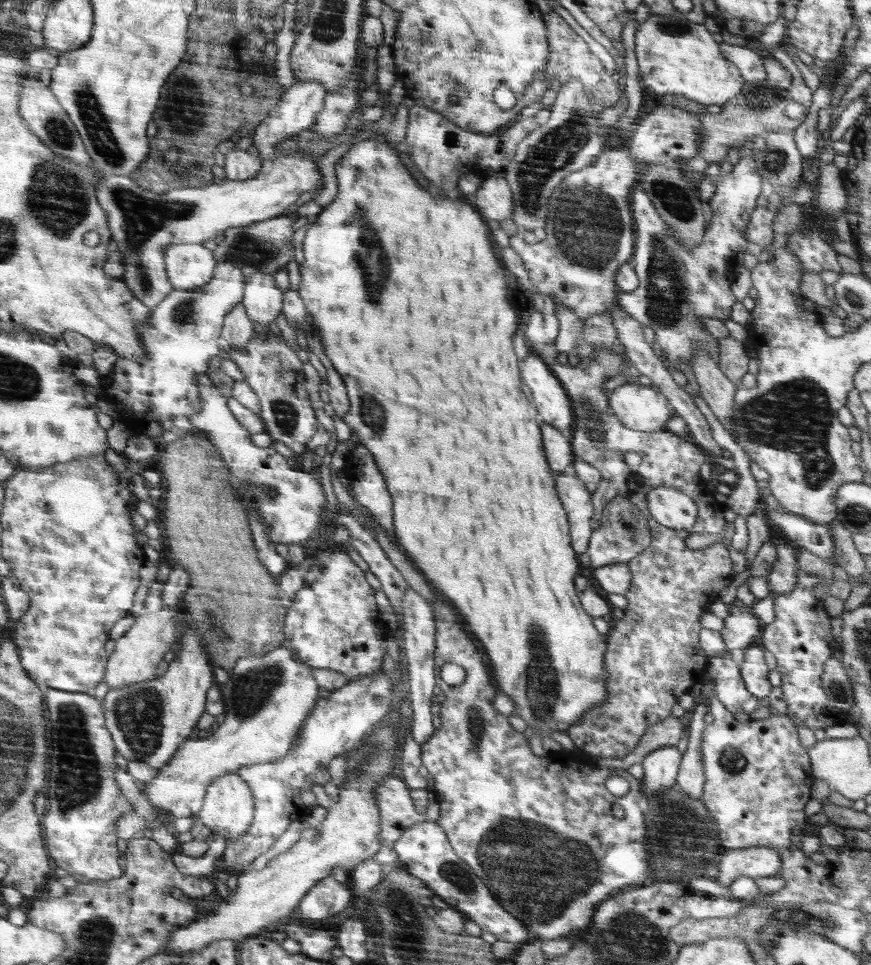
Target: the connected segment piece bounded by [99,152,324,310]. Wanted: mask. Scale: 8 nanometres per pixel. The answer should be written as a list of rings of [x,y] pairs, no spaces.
[[[276,153],[276,159],[261,159],[262,166],[256,177],[246,180],[226,179],[221,184],[205,187],[186,187],[180,190],[172,190],[163,194],[156,194],[152,190],[142,188],[136,184],[130,176],[107,174],[104,171],[99,185],[100,204],[108,211],[108,223],[110,223],[113,240],[118,249],[126,257],[126,272],[124,280],[132,287],[138,298],[144,303],[156,309],[168,295],[175,292],[174,285],[167,270],[167,252],[174,245],[202,244],[205,240],[214,239],[237,226],[249,226],[260,221],[278,217],[282,212],[290,209],[290,206],[308,190],[316,190],[324,184],[322,174],[318,169],[316,157],[308,157],[302,153]]]

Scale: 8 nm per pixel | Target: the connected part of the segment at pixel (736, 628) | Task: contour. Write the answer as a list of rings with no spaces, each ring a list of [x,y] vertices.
[[[728,604],[727,608],[729,613],[720,629],[720,635],[729,653],[736,648],[747,648],[754,636],[762,631],[762,626],[750,609],[738,609],[734,604]]]

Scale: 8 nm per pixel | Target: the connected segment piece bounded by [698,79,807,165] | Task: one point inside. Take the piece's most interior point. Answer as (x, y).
(762, 107)

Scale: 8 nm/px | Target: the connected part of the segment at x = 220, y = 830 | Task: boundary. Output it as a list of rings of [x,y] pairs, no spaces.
[[[238,772],[226,774],[212,782],[207,794],[204,808],[199,812],[199,816],[215,834],[220,834],[222,838],[232,842],[240,838],[251,828],[251,822],[254,820],[255,803],[251,788]]]

